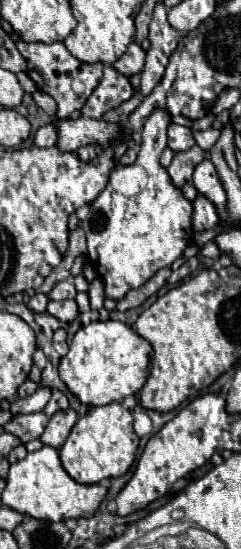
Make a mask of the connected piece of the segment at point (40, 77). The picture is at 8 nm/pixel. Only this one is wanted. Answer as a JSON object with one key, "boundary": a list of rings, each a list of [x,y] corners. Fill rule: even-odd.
{"boundary":[[[16,42],[20,54],[26,58],[28,62],[28,76],[36,82],[36,86],[50,94],[56,104],[58,104],[58,112],[56,118],[64,120],[68,118],[74,110],[82,110],[84,102],[88,100],[88,94],[92,94],[92,90],[96,88],[96,82],[100,82],[100,74],[102,74],[102,64],[86,64],[76,60],[62,42],[52,42],[52,44],[28,44],[28,42]]]}

